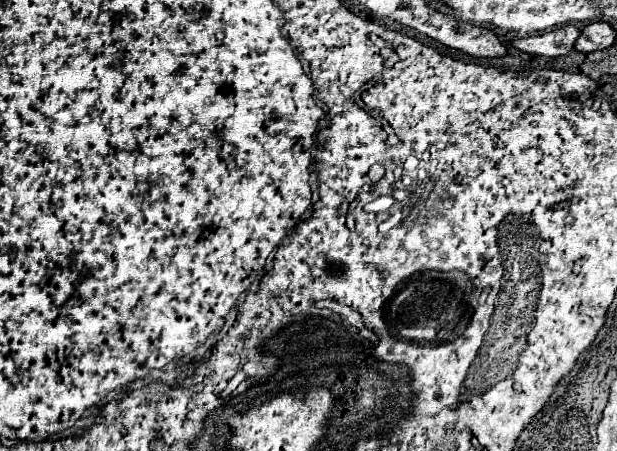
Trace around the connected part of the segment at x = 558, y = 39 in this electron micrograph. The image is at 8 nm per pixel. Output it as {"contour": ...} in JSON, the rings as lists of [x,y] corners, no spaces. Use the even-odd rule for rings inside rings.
{"contour":[[[564,25],[548,33],[532,35],[532,37],[516,37],[512,47],[530,55],[544,55],[544,57],[560,57],[574,49],[574,41],[578,39],[580,29],[574,25]]]}

